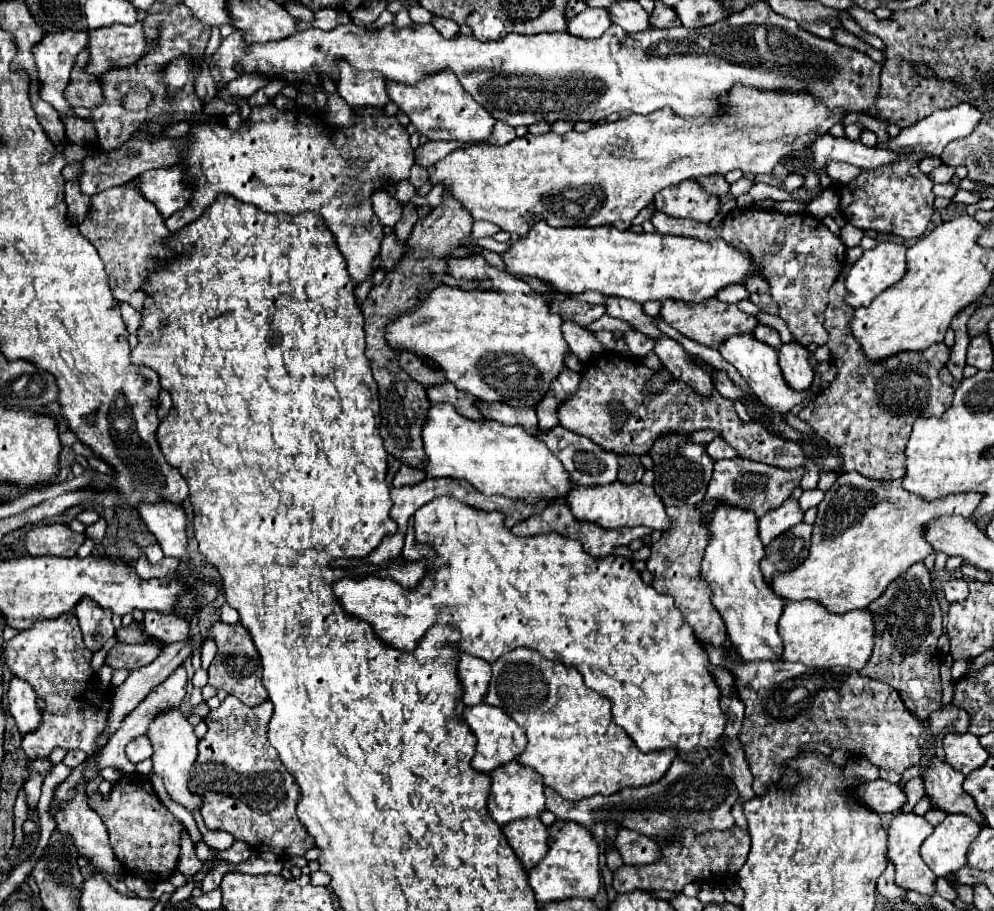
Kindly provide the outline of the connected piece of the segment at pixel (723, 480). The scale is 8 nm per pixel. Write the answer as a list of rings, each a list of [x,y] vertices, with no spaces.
[[[736,458],[736,460],[718,460],[714,464],[714,476],[708,484],[708,492],[706,492],[706,500],[718,498],[720,502],[726,504],[738,504],[744,510],[754,510],[756,516],[764,516],[768,510],[780,506],[790,492],[798,486],[798,472],[804,472],[804,468],[792,468],[792,470],[784,470],[784,468],[776,468],[776,466],[768,466],[768,464],[760,464],[760,462],[750,462],[744,458]]]

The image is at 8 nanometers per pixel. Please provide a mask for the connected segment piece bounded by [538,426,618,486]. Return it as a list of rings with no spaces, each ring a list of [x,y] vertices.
[[[560,426],[552,428],[548,434],[538,432],[538,436],[540,436],[540,440],[546,442],[550,452],[564,464],[564,468],[570,472],[572,482],[576,486],[604,486],[604,484],[610,484],[610,482],[616,480],[618,456],[612,454],[612,452],[602,450],[592,440],[588,440],[584,436],[578,436],[578,434],[572,434],[570,430],[560,428]]]

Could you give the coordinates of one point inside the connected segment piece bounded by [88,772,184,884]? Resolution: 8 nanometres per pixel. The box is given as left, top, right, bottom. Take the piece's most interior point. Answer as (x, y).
(145, 836)

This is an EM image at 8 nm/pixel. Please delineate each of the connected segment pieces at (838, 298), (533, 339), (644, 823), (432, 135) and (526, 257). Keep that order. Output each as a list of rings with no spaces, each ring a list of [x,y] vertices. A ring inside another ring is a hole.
[[[840,276],[830,288],[830,302],[826,308],[826,330],[830,332],[828,346],[832,352],[832,360],[838,368],[838,376],[830,384],[830,388],[822,390],[816,396],[816,400],[810,406],[800,410],[798,418],[808,426],[812,426],[812,430],[818,436],[822,436],[830,446],[838,448],[846,472],[856,470],[866,478],[898,480],[904,476],[904,448],[910,438],[914,420],[920,416],[942,416],[946,408],[952,404],[954,388],[942,384],[938,378],[940,368],[946,366],[950,358],[950,350],[946,344],[940,342],[940,344],[932,344],[924,352],[900,352],[884,362],[870,362],[848,328],[848,318],[852,316],[852,308],[844,302],[844,296],[846,296],[846,288],[844,288],[844,278]]]
[[[486,266],[484,278],[492,282],[492,290],[462,290],[440,284],[420,296],[420,310],[402,312],[386,326],[386,342],[394,350],[412,352],[426,360],[434,370],[444,372],[446,380],[458,390],[474,398],[510,406],[536,406],[548,392],[552,380],[564,370],[564,358],[570,352],[560,330],[562,318],[550,314],[546,300],[520,278],[512,278],[512,274],[504,274],[494,266]]]
[[[710,752],[710,756],[700,766],[674,758],[668,772],[654,784],[642,788],[624,788],[612,796],[592,796],[580,802],[568,802],[552,788],[546,788],[546,808],[554,812],[558,820],[572,820],[582,824],[598,842],[604,834],[606,848],[614,848],[614,836],[618,828],[630,828],[654,840],[672,840],[676,828],[692,828],[698,834],[706,830],[730,830],[734,826],[730,808],[738,800],[738,790],[732,780],[722,774],[720,758],[722,752]]]
[[[428,74],[424,82],[416,86],[404,86],[404,82],[386,82],[390,100],[396,102],[412,120],[422,136],[428,140],[460,140],[460,142],[482,142],[492,134],[496,120],[460,86],[454,74]]]
[[[536,218],[536,222],[532,224],[528,236],[518,238],[518,240],[512,240],[512,248],[510,248],[506,254],[502,254],[502,258],[504,258],[504,262],[506,262],[508,272],[512,272],[512,274],[526,274],[526,276],[532,276],[532,278],[540,278],[540,280],[544,280],[544,282],[556,286],[558,292],[574,292],[574,294],[580,294],[580,292],[586,292],[586,290],[596,290],[596,292],[606,294],[606,296],[620,296],[620,298],[628,298],[628,300],[640,302],[640,304],[642,304],[642,302],[648,302],[648,300],[658,300],[658,302],[664,302],[664,300],[680,300],[680,302],[696,302],[696,304],[698,304],[698,302],[706,302],[706,300],[710,300],[710,298],[716,298],[716,294],[718,294],[722,288],[730,286],[730,284],[746,284],[748,278],[752,278],[752,276],[762,276],[760,264],[756,264],[748,252],[742,252],[742,250],[730,246],[730,244],[724,242],[722,238],[714,238],[714,240],[696,240],[696,238],[686,238],[686,236],[658,234],[658,232],[654,232],[654,234],[646,234],[646,232],[636,234],[636,232],[630,232],[630,230],[622,232],[622,230],[618,230],[618,228],[614,228],[614,226],[598,226],[598,228],[552,228],[552,226],[548,226],[548,224],[546,224],[544,220],[540,220],[540,218]]]

